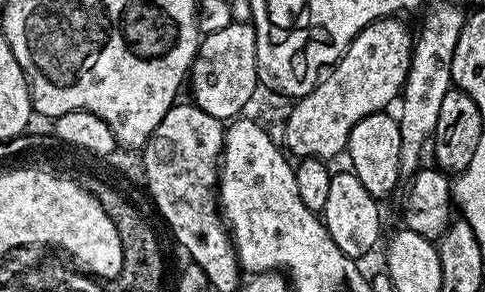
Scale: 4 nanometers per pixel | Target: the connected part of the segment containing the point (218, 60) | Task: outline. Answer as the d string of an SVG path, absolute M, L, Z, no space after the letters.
M235 21L227 25L225 29L219 29L217 33L201 36L198 51L194 54L194 64L190 66L188 91L189 87L191 93L194 94L191 95L192 102L200 109L204 109L204 113L212 113L212 117L230 121L245 112L242 110L249 105L250 98L254 95L254 90L259 90L260 87L258 62L256 61L256 33L249 22L241 23L241 21Z

